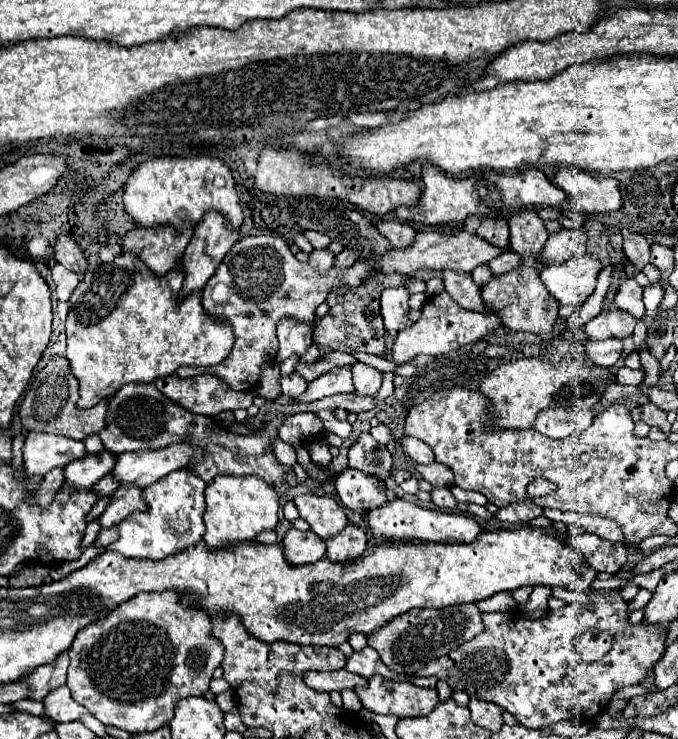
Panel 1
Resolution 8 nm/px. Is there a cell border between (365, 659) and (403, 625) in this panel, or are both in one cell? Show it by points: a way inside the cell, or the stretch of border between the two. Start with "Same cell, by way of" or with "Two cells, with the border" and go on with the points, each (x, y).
Two cells, with the border (368, 646), (377, 652), (380, 660), (390, 670), (410, 675)

